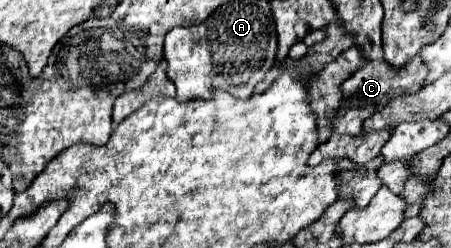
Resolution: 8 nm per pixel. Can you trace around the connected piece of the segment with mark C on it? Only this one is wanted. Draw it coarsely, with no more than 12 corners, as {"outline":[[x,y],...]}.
{"outline":[[420,56],[404,70],[366,62],[340,86],[334,132],[360,134],[392,98],[416,92]]}

